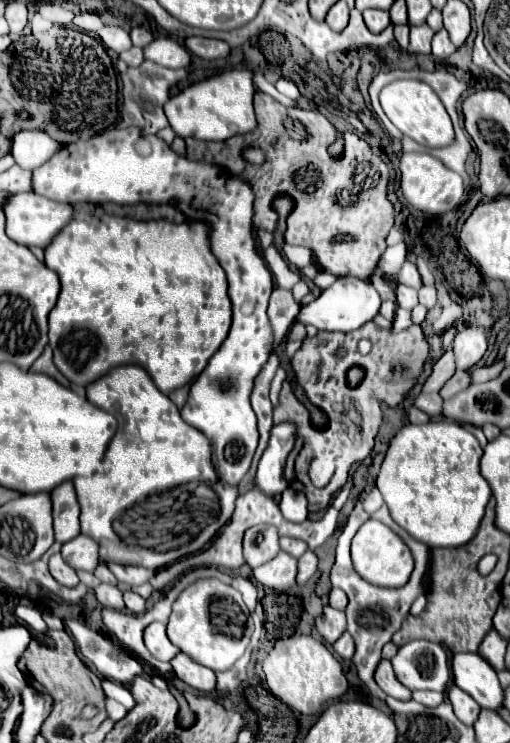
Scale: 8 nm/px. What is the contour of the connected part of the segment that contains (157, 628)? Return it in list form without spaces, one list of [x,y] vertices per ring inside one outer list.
[[[151,622],[151,624],[147,626],[147,630],[143,632],[143,640],[145,640],[147,650],[149,650],[155,658],[159,658],[159,660],[163,660],[163,662],[169,662],[169,660],[179,652],[179,648],[169,642],[163,622]]]

